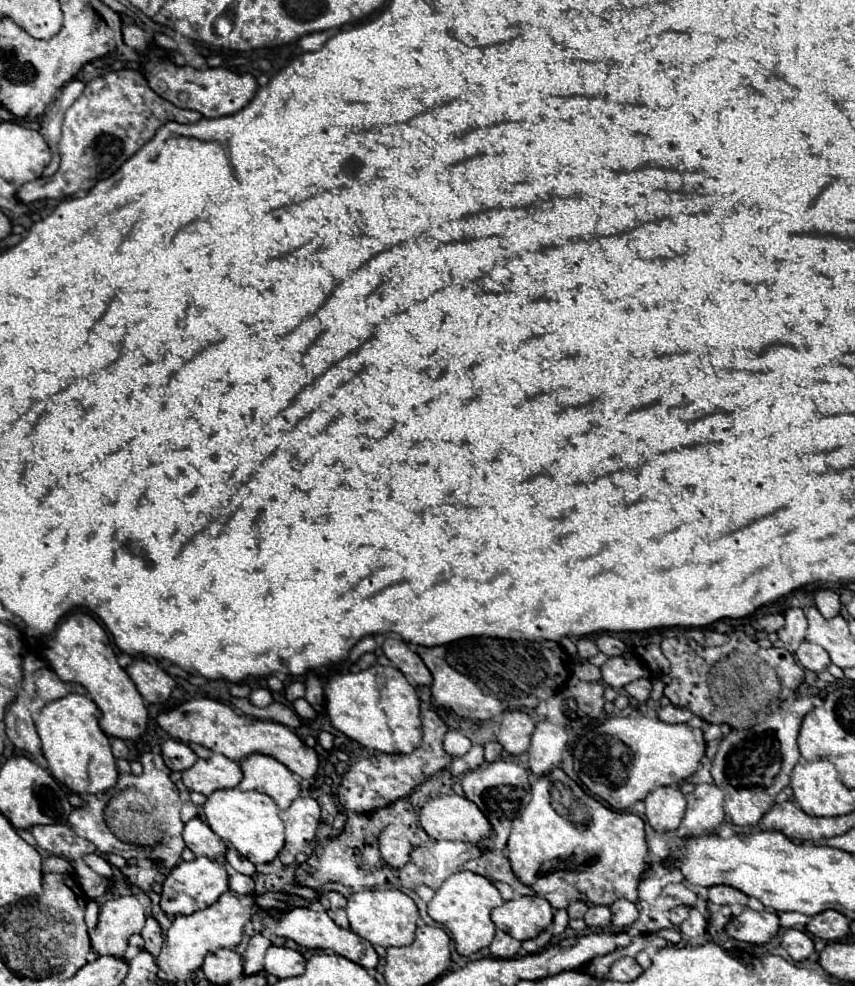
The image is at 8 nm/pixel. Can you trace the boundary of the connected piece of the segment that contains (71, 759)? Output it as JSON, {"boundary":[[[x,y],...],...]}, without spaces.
{"boundary":[[[69,692],[61,698],[49,700],[35,716],[41,750],[47,756],[51,772],[79,794],[101,792],[117,782],[115,754],[111,752],[107,734],[97,726],[97,714],[99,710],[89,696]]]}

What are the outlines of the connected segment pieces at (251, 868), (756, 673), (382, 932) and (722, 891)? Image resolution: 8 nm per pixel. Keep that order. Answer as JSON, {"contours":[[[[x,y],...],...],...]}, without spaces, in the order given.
{"contours":[[[[229,846],[229,848],[225,850],[225,866],[229,866],[231,870],[249,874],[249,876],[255,874],[255,862],[249,862],[249,858],[237,854],[237,850],[233,850],[233,846]]],[[[735,630],[731,634],[731,640],[721,646],[701,646],[693,638],[671,636],[661,642],[661,648],[667,654],[667,658],[673,662],[673,668],[671,668],[673,680],[671,684],[665,686],[665,696],[671,702],[689,708],[691,712],[701,714],[709,722],[727,722],[733,728],[753,726],[765,714],[765,708],[779,694],[781,686],[795,688],[803,678],[803,668],[795,662],[793,654],[789,654],[785,648],[779,648],[779,646],[763,648],[757,642],[751,642],[741,630]]],[[[361,890],[347,900],[345,912],[349,918],[349,928],[371,944],[379,944],[385,948],[407,946],[415,938],[417,906],[401,890]]],[[[711,886],[709,888],[709,902],[713,904],[747,904],[749,896],[739,892],[733,886]]]]}

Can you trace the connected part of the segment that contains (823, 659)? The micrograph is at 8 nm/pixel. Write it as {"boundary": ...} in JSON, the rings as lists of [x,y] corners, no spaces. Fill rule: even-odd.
{"boundary":[[[809,640],[799,642],[799,648],[797,648],[795,656],[797,656],[797,660],[803,668],[809,668],[809,670],[815,670],[815,672],[823,670],[829,664],[829,658],[827,658],[829,654],[821,646],[817,646]]]}

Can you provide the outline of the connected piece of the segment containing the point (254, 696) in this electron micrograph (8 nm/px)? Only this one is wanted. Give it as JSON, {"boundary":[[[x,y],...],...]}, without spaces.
{"boundary":[[[259,686],[259,688],[255,688],[253,692],[251,692],[251,702],[253,704],[257,704],[257,706],[267,706],[271,700],[273,700],[273,696],[271,696],[271,690],[269,688],[265,688],[265,686]]]}

